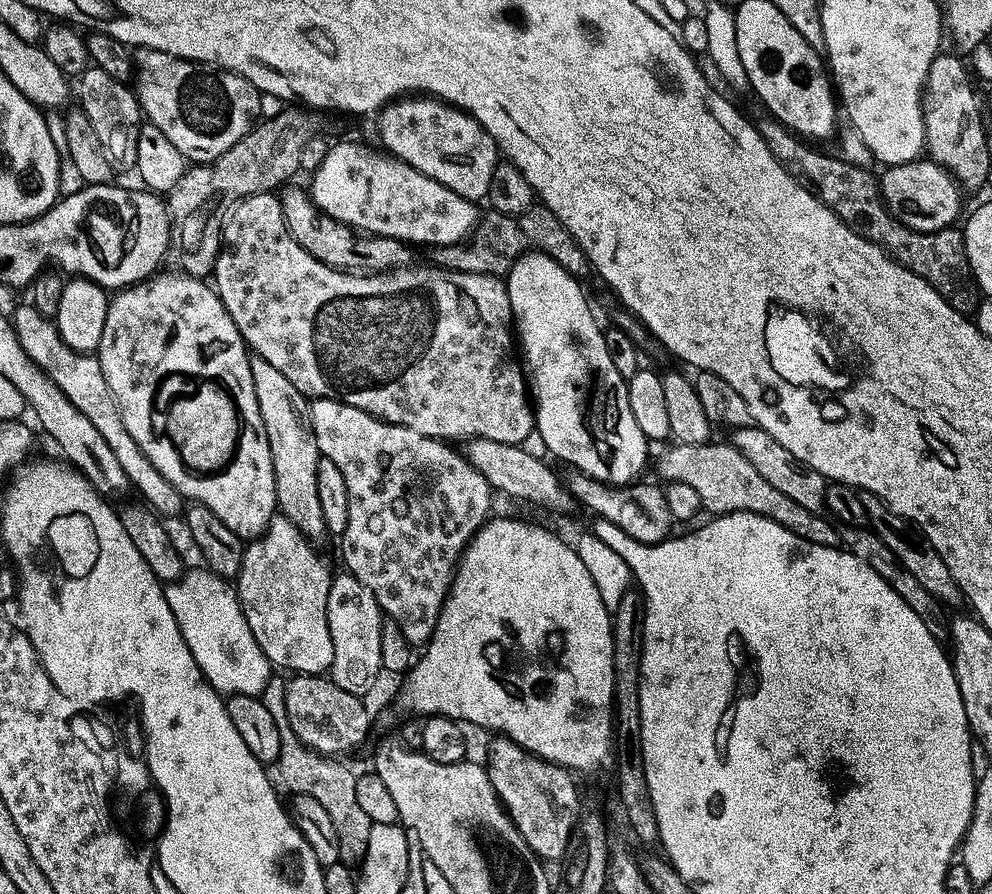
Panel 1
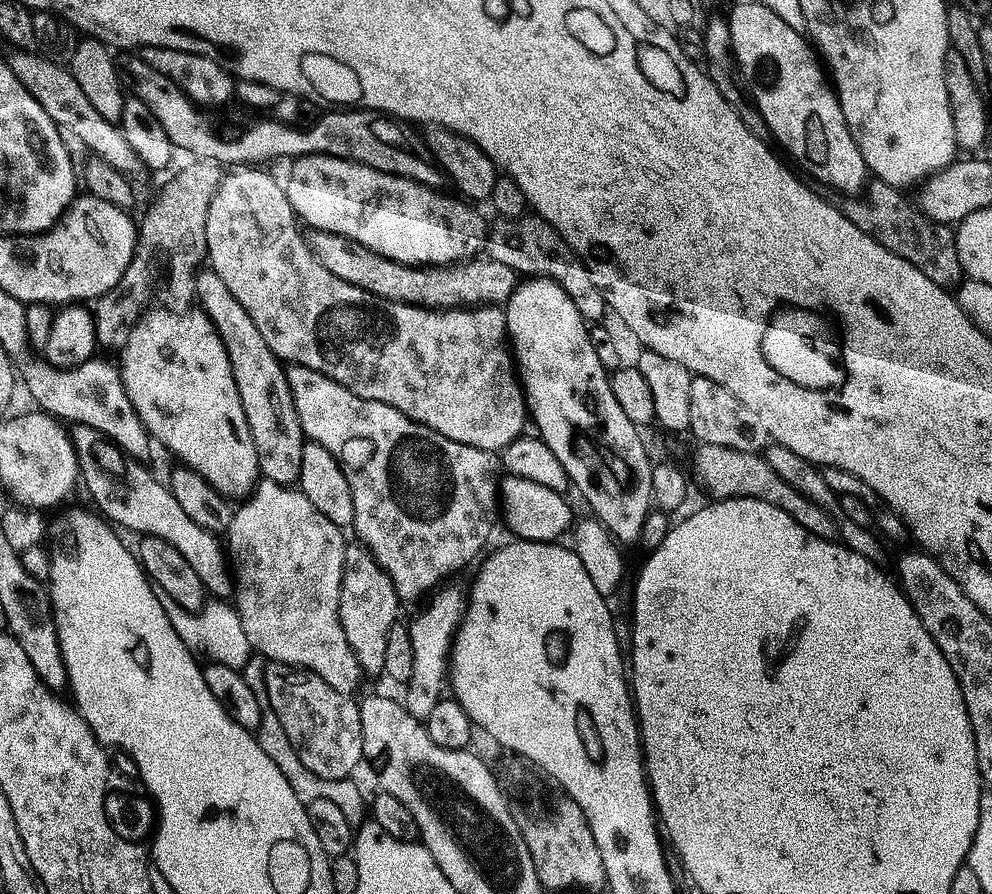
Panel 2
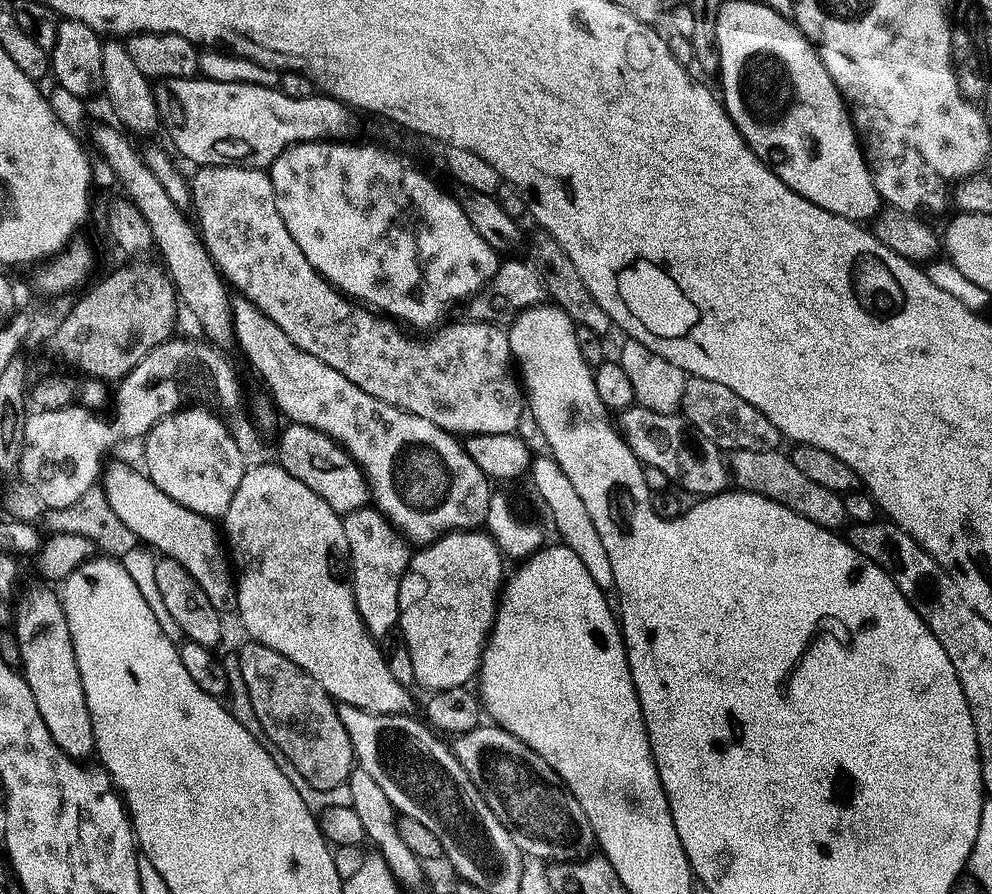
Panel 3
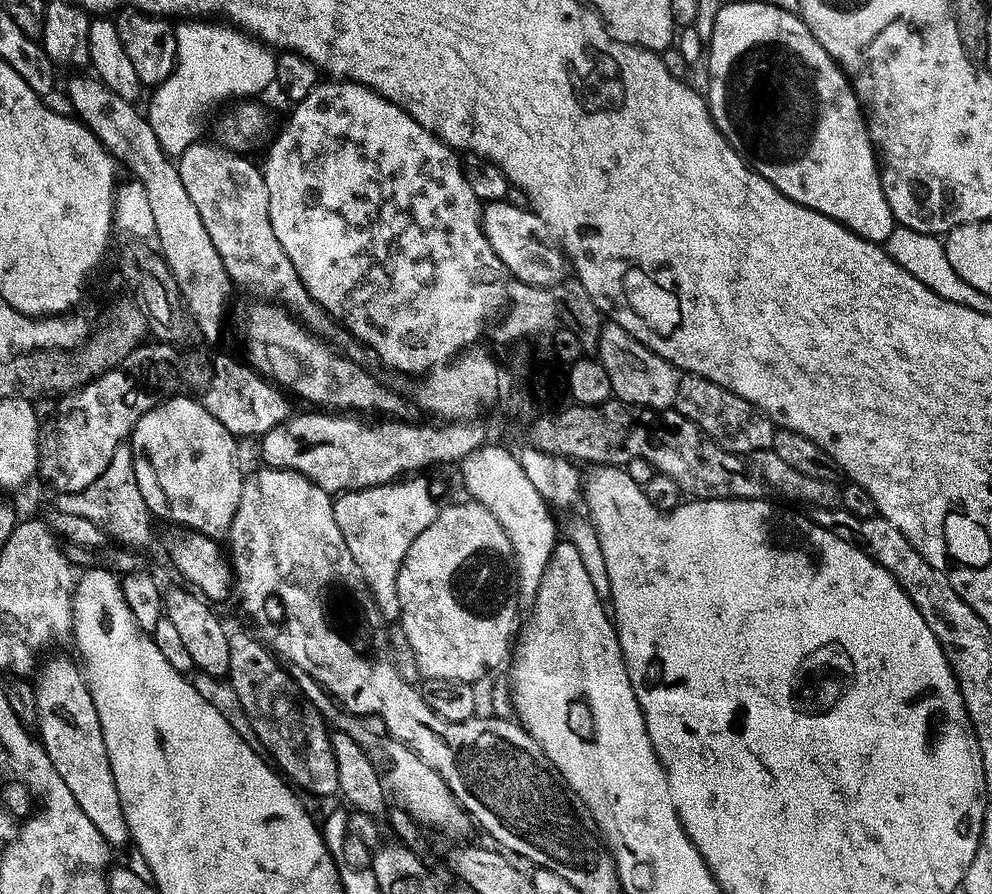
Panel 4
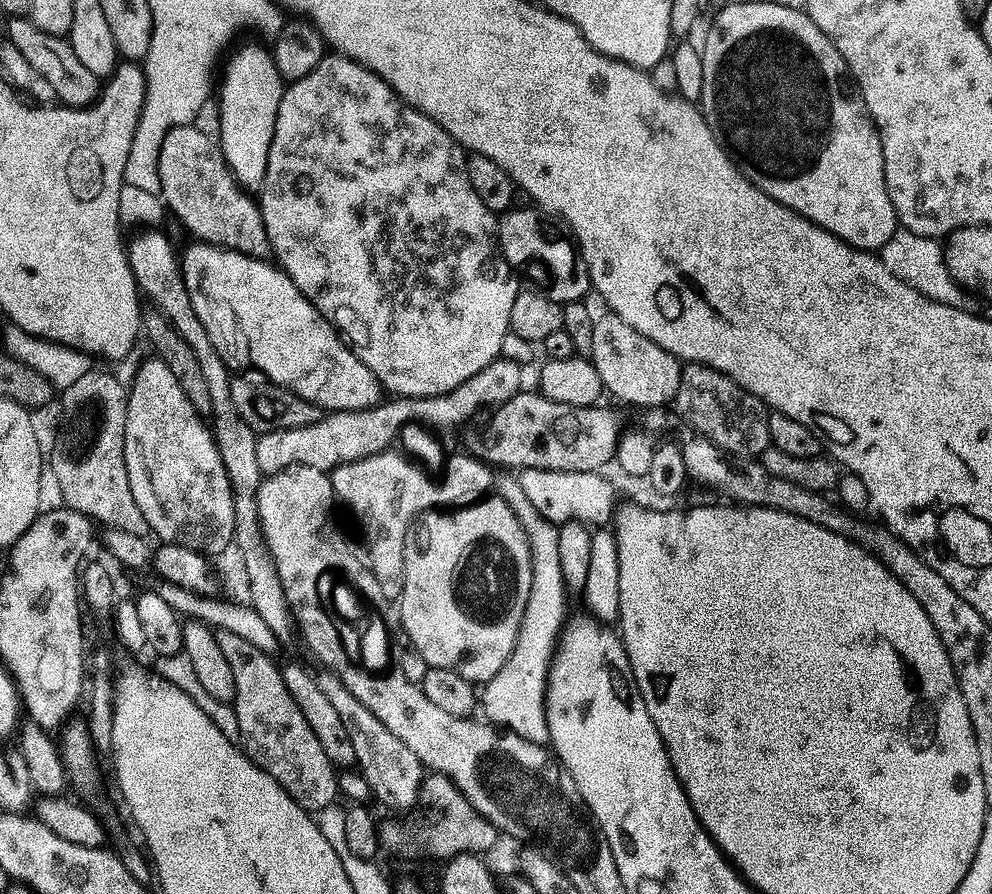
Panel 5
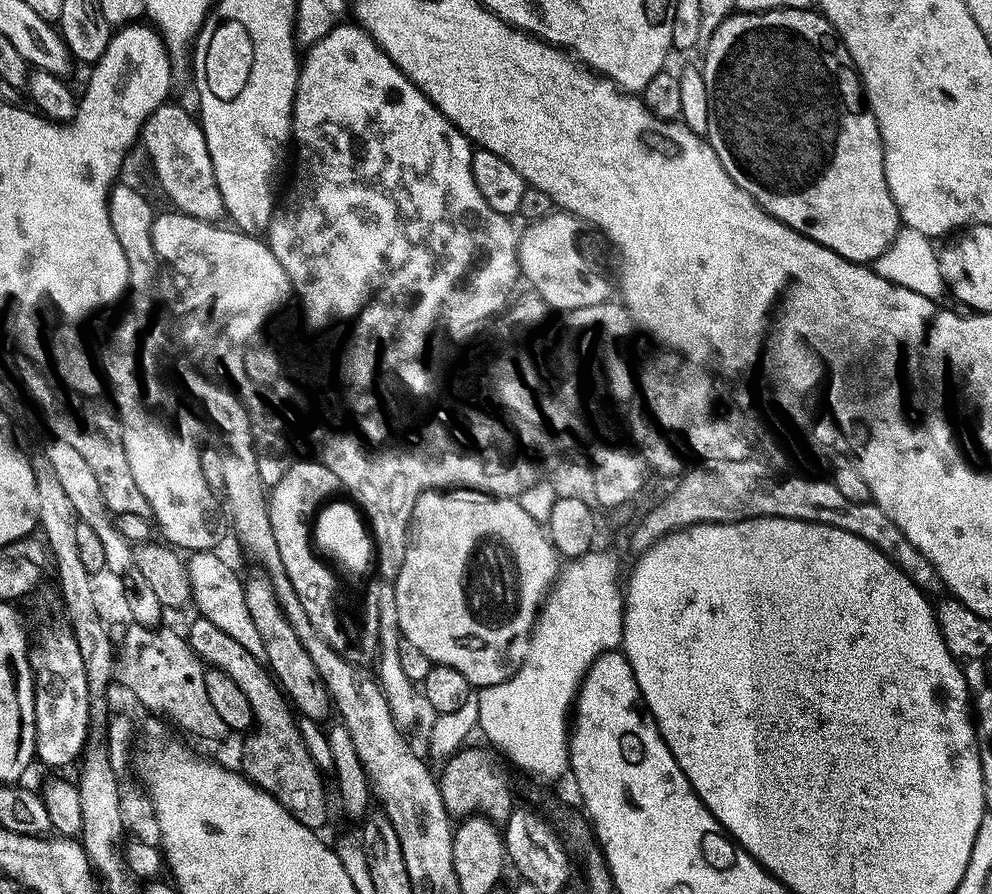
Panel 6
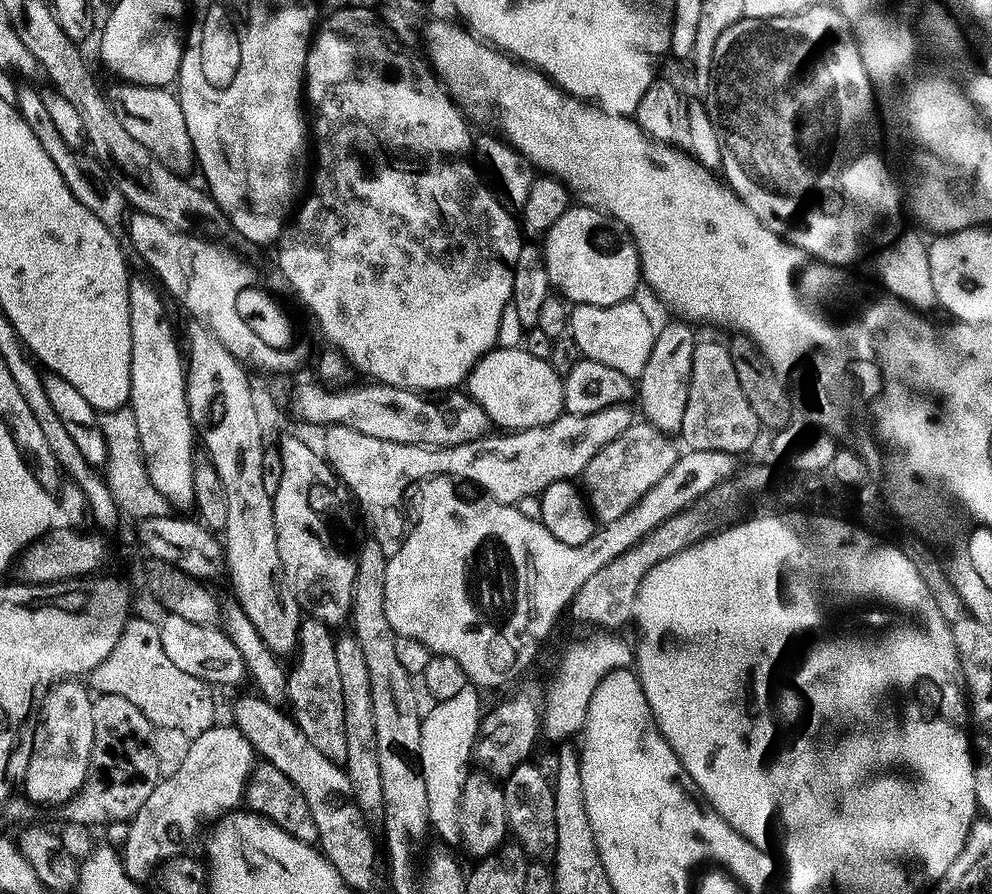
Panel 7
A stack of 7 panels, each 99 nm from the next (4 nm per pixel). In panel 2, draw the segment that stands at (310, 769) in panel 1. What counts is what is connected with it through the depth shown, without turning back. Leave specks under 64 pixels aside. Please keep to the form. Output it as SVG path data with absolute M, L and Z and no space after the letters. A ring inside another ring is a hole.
M253 658L242 669L246 682L249 683L250 689L254 690L258 702L261 703L261 709L264 711L261 726L258 729L258 739L262 750L266 750L266 754L270 754L270 758L274 758L274 766L278 766L278 770L282 770L282 774L286 774L286 782L290 782L290 786L294 786L294 794L298 794L300 800L305 802L314 800L334 802L334 806L338 806L338 810L342 810L346 822L350 822L354 826L365 823L364 796L360 793L359 786L355 784L357 782L355 779L323 780L318 778L318 774L310 774L310 770L306 770L306 766L302 766L302 758L298 758L294 746L290 746L290 738L286 738L286 730L282 730L282 722L278 722L278 714L274 714L274 710L270 706L270 698L266 694L266 684L264 682L265 667L266 664L263 659Z

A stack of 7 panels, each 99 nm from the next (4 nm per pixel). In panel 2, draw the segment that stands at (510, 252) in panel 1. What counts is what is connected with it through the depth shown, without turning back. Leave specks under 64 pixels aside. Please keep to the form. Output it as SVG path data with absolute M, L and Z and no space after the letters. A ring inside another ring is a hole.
M535 214L519 219L500 218L496 222L491 225L486 245L491 260L511 268L518 276L552 280L566 290L584 320L590 324L603 323L608 307L602 290L580 256L548 222Z

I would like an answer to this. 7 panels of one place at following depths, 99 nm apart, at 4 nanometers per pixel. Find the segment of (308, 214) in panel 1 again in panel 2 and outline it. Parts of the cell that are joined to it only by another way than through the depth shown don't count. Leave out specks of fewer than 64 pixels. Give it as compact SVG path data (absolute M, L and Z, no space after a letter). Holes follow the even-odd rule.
M312 230L307 233L306 239L314 258L318 258L318 262L322 262L334 278L350 286L358 286L358 290L383 300L391 300L393 304L412 304L416 308L433 310L504 306L518 287L516 272L490 258L477 258L447 268L411 268L390 258L382 258L338 234Z

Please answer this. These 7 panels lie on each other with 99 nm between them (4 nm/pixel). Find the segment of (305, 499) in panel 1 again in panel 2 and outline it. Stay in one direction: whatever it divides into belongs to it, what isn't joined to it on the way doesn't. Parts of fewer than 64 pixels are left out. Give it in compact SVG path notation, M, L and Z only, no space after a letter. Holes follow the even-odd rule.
M204 270L199 273L196 300L212 319L212 325L226 346L226 354L230 354L230 366L234 370L234 382L238 382L238 394L242 394L246 422L250 422L250 434L254 434L254 444L258 446L263 479L283 488L299 485L306 437L294 406L294 394L285 365L273 354L270 346L266 346L266 338L258 334L254 318L242 310L234 294L226 290L226 282L222 282L216 272Z

